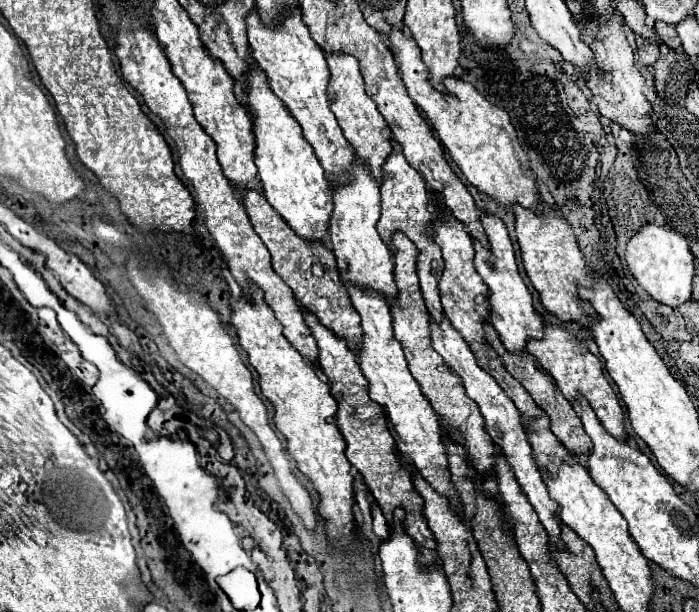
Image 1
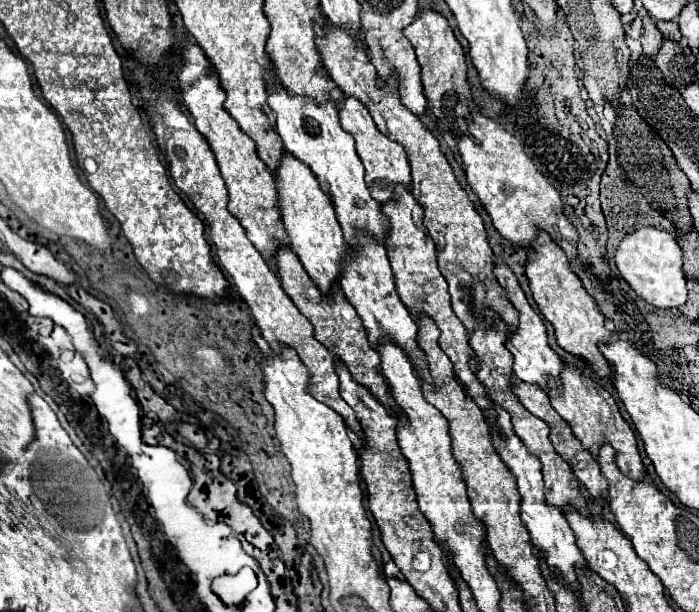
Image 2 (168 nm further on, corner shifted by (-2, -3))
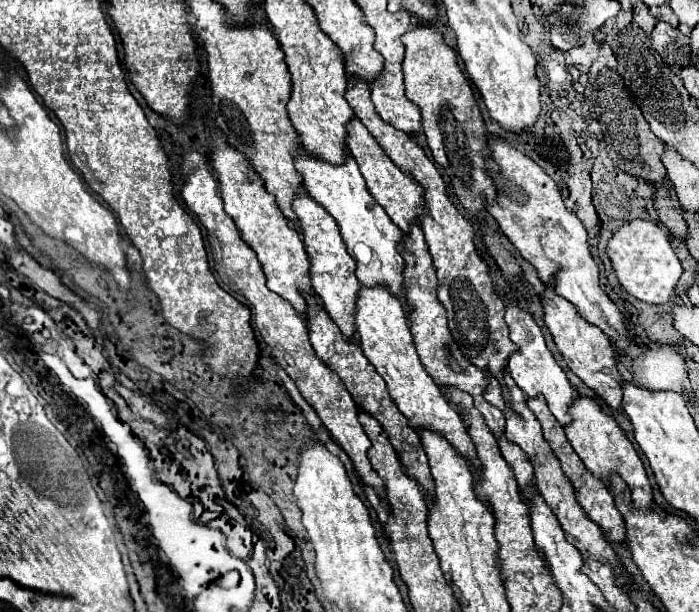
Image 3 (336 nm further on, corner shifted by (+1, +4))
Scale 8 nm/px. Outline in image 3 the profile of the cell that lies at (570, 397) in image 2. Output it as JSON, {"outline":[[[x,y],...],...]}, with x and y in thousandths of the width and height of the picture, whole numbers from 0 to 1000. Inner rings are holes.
{"outline":[[[825,644],[825,650],[817,657],[817,667],[811,673],[817,673],[817,693],[811,693],[808,709],[811,709],[820,735],[837,755],[840,768],[848,771],[860,784],[868,784],[874,771],[883,771],[900,791],[906,824],[911,830],[931,830],[934,810],[931,810],[931,794],[928,794],[923,761],[920,761],[917,748],[911,745],[906,725],[900,722],[894,703],[886,696],[886,690],[874,676],[868,676],[851,650],[834,647],[834,644]]]}

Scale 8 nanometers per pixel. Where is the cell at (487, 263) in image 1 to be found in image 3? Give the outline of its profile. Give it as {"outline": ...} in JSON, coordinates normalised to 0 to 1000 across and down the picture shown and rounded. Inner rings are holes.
{"outline":[[[725,497],[725,510],[722,510],[722,526],[731,539],[731,556],[742,565],[740,575],[734,575],[734,582],[728,585],[725,592],[725,601],[737,621],[737,627],[754,644],[754,647],[768,647],[768,644],[777,644],[780,654],[783,654],[783,663],[785,670],[791,673],[791,680],[803,690],[803,693],[814,693],[817,683],[811,676],[811,667],[820,654],[820,631],[817,624],[811,621],[808,608],[803,605],[803,598],[794,592],[791,578],[785,575],[785,569],[780,565],[780,552],[774,546],[774,536],[765,529],[763,516],[745,503],[742,497]]]}

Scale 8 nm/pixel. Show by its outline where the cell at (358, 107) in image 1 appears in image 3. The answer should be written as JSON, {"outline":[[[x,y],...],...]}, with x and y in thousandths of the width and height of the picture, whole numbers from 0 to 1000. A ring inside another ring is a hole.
{"outline":[[[511,190],[496,203],[496,242],[499,252],[511,261],[531,320],[551,340],[562,366],[568,366],[577,379],[582,379],[585,369],[597,363],[599,353],[605,350],[605,304],[562,268],[562,261],[548,248],[542,232],[531,222],[531,216],[525,216],[525,209],[514,199]]]}

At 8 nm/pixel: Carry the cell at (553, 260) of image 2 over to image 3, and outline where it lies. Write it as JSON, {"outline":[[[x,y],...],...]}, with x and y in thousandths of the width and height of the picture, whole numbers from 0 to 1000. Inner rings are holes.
{"outline":[[[780,464],[780,474],[774,480],[774,497],[780,510],[780,533],[785,536],[797,572],[805,578],[811,598],[845,634],[851,637],[877,670],[888,663],[888,611],[883,608],[883,585],[880,585],[880,569],[874,565],[874,556],[868,556],[868,546],[851,536],[851,529],[840,529],[823,510],[823,500],[808,490],[805,484],[794,480],[791,464]]]}

